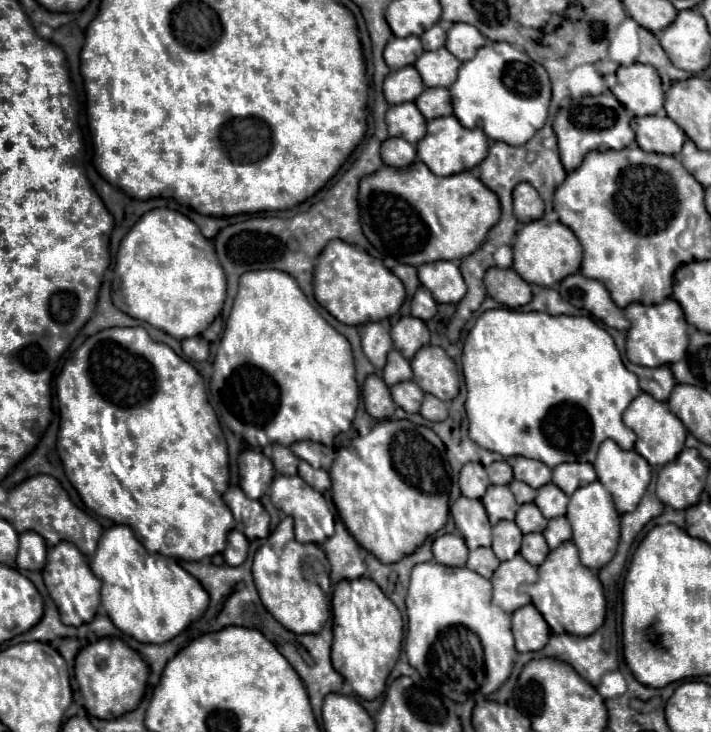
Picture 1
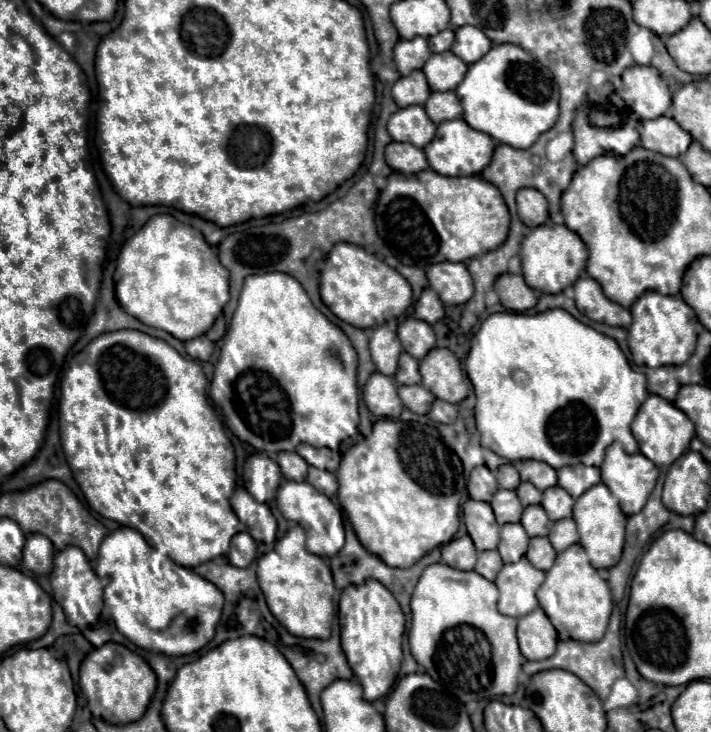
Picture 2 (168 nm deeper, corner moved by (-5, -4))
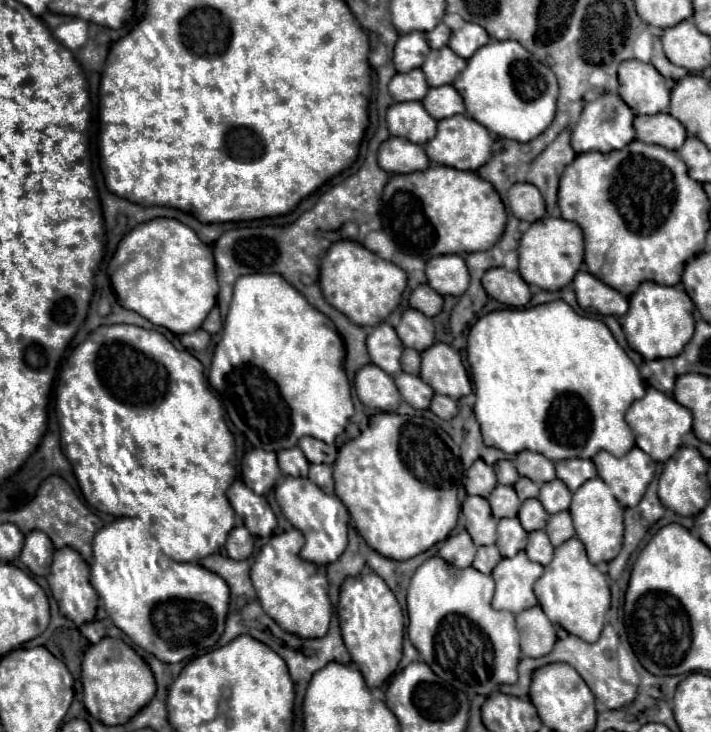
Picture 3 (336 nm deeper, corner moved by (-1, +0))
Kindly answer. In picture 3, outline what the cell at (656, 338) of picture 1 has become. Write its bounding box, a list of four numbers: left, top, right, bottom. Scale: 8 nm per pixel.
[622,281,694,359]

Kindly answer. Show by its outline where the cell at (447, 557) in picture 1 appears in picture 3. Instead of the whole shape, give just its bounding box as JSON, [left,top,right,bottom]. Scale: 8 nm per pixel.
[438,531,476,569]

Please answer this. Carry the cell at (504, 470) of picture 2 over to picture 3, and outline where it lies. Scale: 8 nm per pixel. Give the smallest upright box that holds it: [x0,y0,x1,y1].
[494,461,518,485]

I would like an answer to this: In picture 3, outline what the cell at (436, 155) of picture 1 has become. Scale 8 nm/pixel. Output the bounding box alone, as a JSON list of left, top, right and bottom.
[424,115,494,171]

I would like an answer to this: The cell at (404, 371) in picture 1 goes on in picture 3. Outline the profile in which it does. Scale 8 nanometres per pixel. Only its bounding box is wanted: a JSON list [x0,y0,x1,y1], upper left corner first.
[402,349,420,375]

